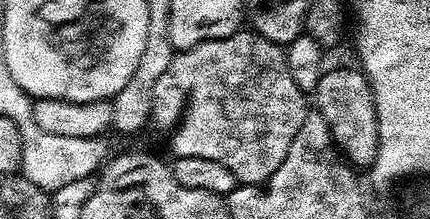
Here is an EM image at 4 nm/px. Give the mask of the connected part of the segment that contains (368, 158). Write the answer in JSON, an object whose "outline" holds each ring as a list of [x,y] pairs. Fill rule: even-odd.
{"outline":[[[337,67],[322,74],[315,92],[315,107],[327,121],[334,143],[347,156],[348,162],[354,168],[368,169],[377,159],[377,106],[365,72],[353,67]]]}

